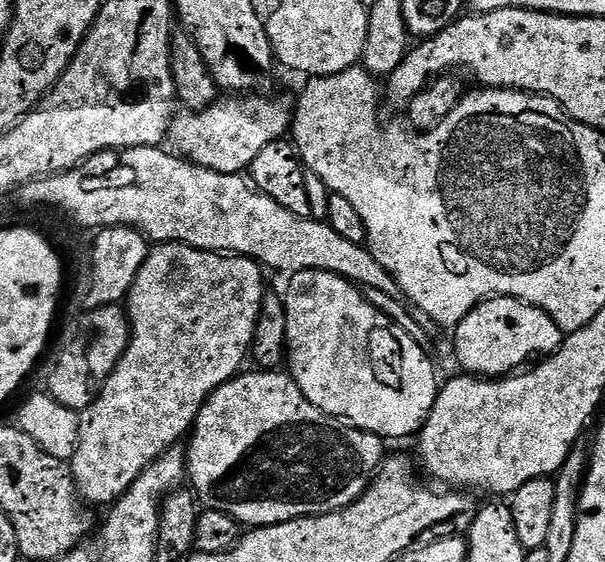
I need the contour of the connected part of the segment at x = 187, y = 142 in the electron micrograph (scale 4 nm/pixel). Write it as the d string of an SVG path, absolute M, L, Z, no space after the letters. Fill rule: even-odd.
M222 97L203 111L186 109L175 114L168 139L178 146L177 154L195 167L236 175L245 172L250 163L256 161L256 153L260 153L260 149L283 138L291 127L292 107L282 99L265 103L262 97Z

